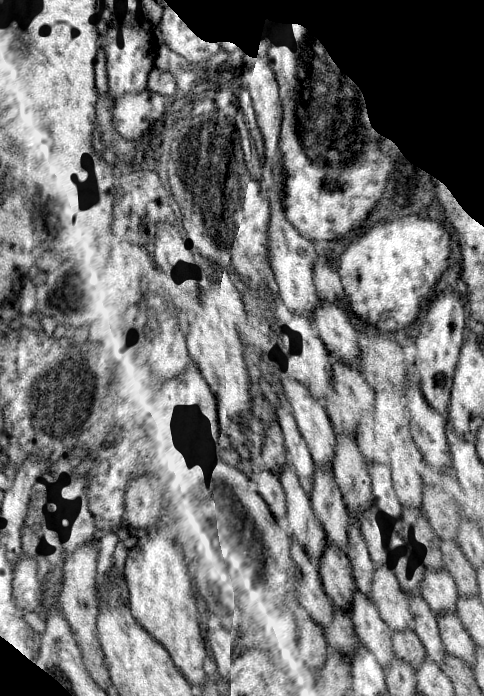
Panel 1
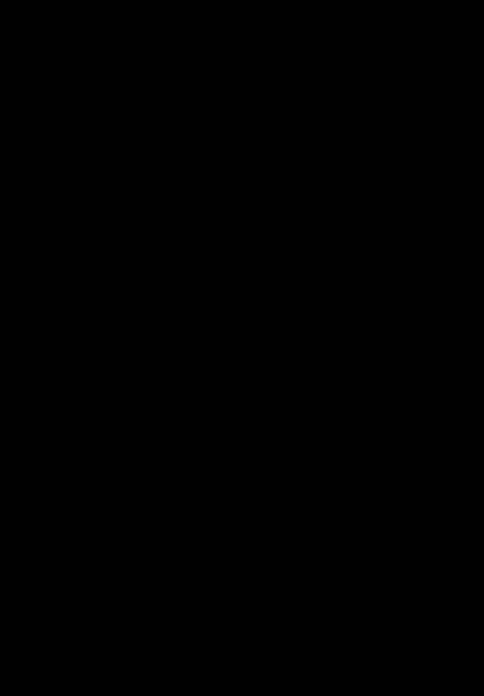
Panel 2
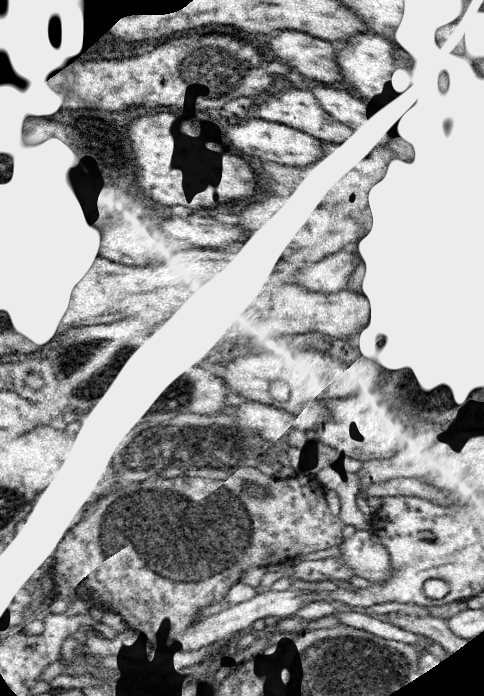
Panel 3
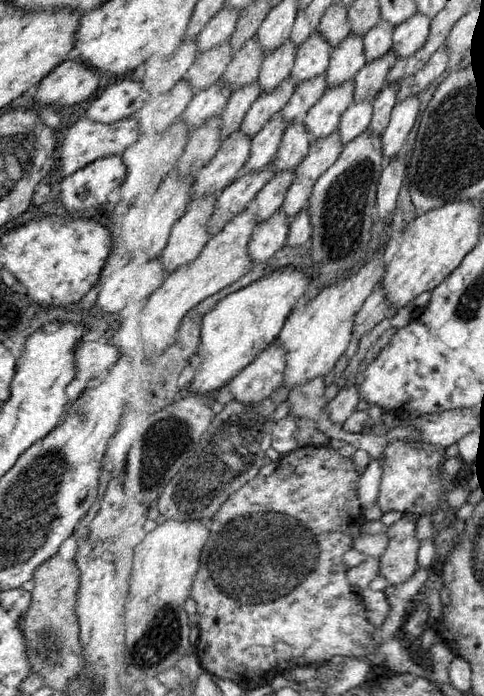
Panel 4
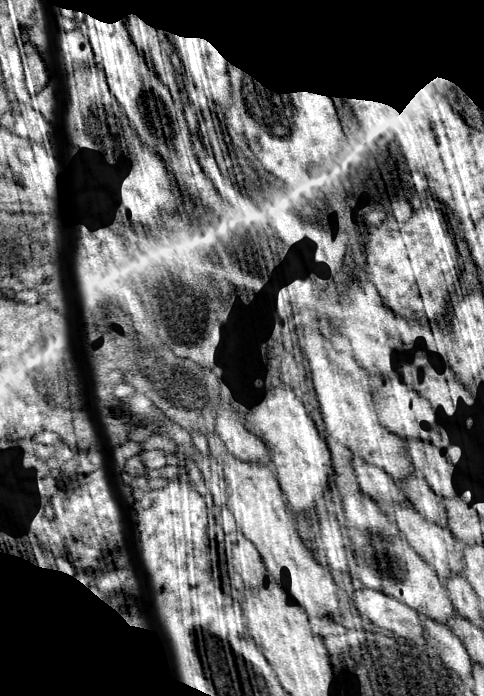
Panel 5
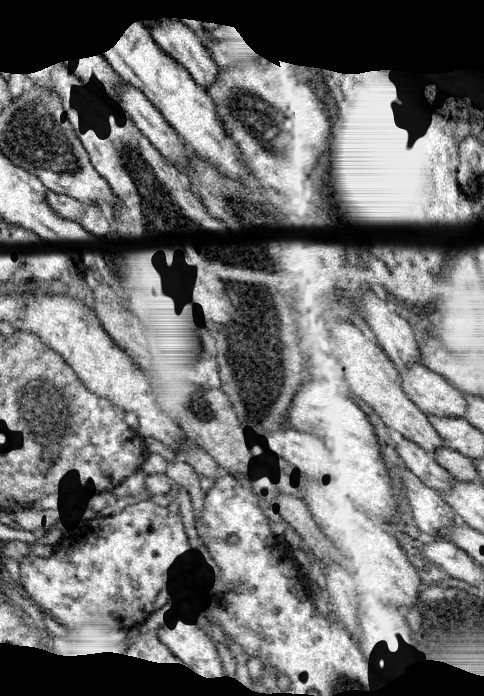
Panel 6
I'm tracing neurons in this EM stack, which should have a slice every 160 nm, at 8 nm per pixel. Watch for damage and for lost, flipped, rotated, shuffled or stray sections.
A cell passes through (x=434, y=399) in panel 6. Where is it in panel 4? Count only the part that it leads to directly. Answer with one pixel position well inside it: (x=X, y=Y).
(x=190, y=235)

